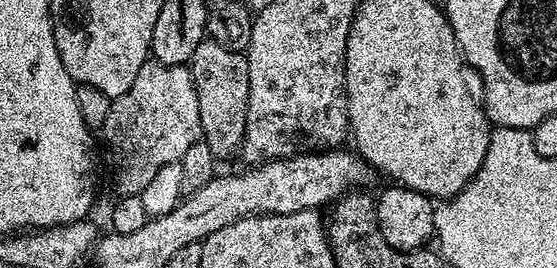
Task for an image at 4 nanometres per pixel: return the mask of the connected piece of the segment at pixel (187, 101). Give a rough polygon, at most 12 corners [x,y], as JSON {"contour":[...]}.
{"contour":[[147,61],[100,135],[141,195],[202,139],[189,66]]}

